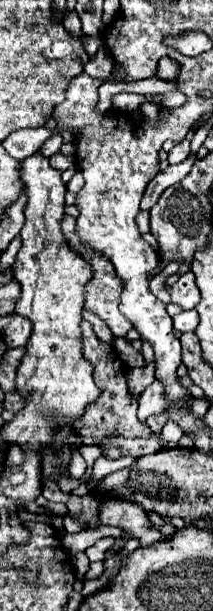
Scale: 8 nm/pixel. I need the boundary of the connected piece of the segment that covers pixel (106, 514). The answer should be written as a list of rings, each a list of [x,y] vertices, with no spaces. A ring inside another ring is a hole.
[[[106,502],[102,510],[98,510],[98,520],[104,526],[118,526],[132,538],[140,540],[142,546],[150,546],[154,542],[168,540],[170,536],[158,534],[152,528],[146,528],[148,520],[142,506],[134,506],[132,502]]]

